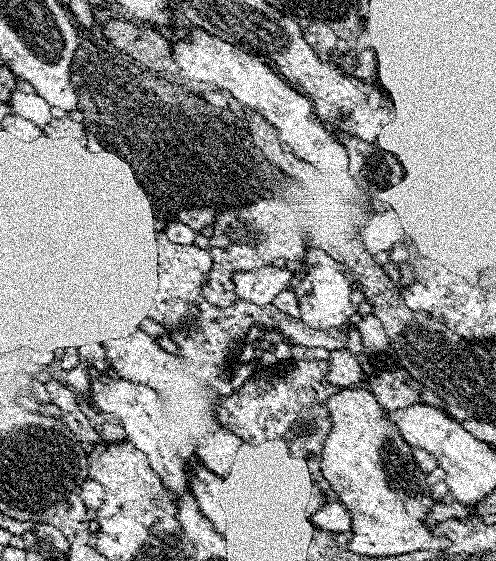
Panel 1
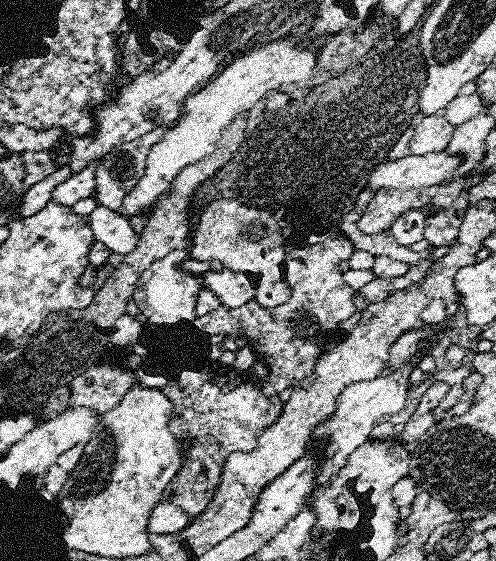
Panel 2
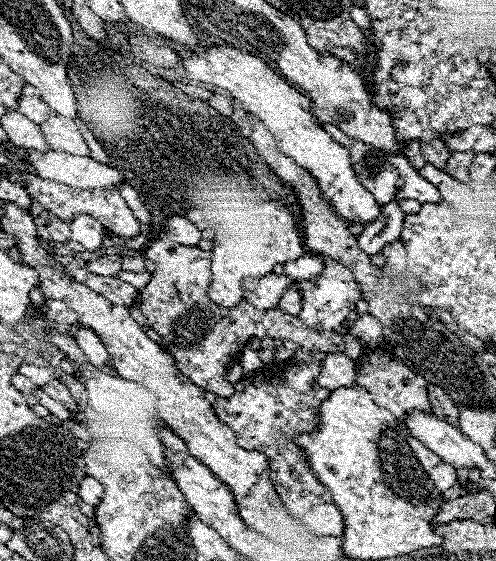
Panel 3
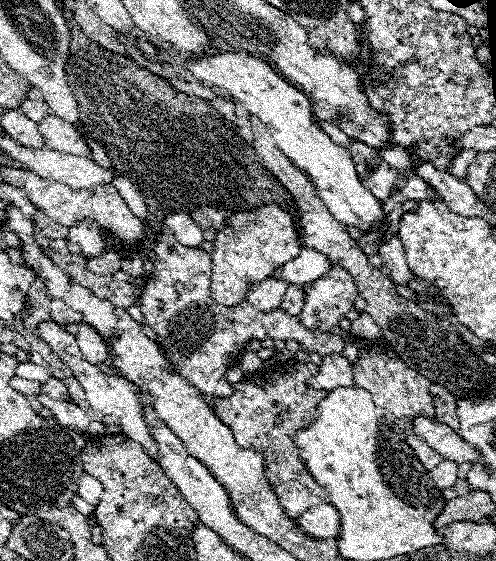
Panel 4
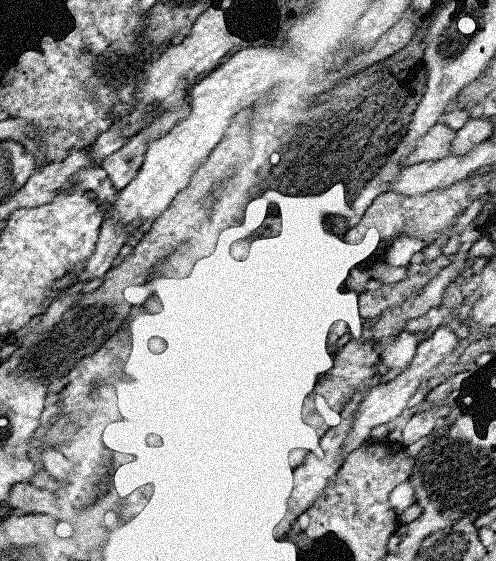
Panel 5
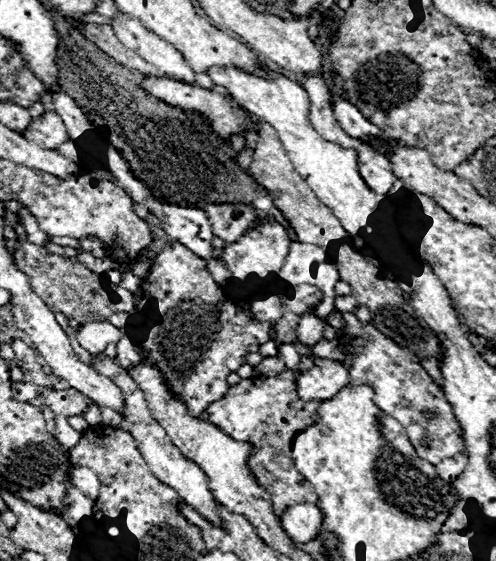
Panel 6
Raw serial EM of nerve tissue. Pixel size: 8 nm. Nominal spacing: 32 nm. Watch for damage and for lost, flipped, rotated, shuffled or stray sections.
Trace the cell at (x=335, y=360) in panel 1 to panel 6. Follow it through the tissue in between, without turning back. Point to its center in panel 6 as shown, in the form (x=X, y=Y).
(x=323, y=382)

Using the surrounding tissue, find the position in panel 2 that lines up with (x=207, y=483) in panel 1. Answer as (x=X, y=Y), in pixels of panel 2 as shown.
(x=288, y=483)

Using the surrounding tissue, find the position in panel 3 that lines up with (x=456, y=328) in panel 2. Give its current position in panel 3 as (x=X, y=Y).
(x=39, y=328)

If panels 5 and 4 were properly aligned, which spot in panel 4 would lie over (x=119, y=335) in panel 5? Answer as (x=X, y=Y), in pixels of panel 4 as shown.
(x=382, y=344)

